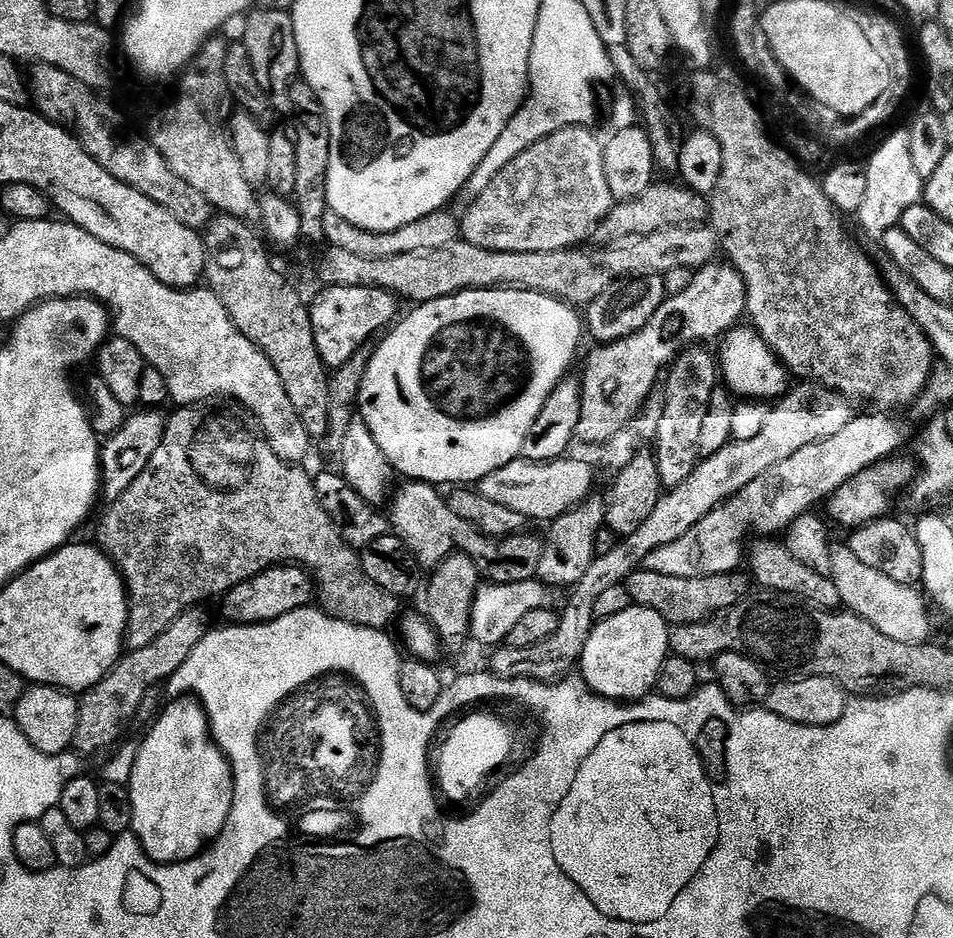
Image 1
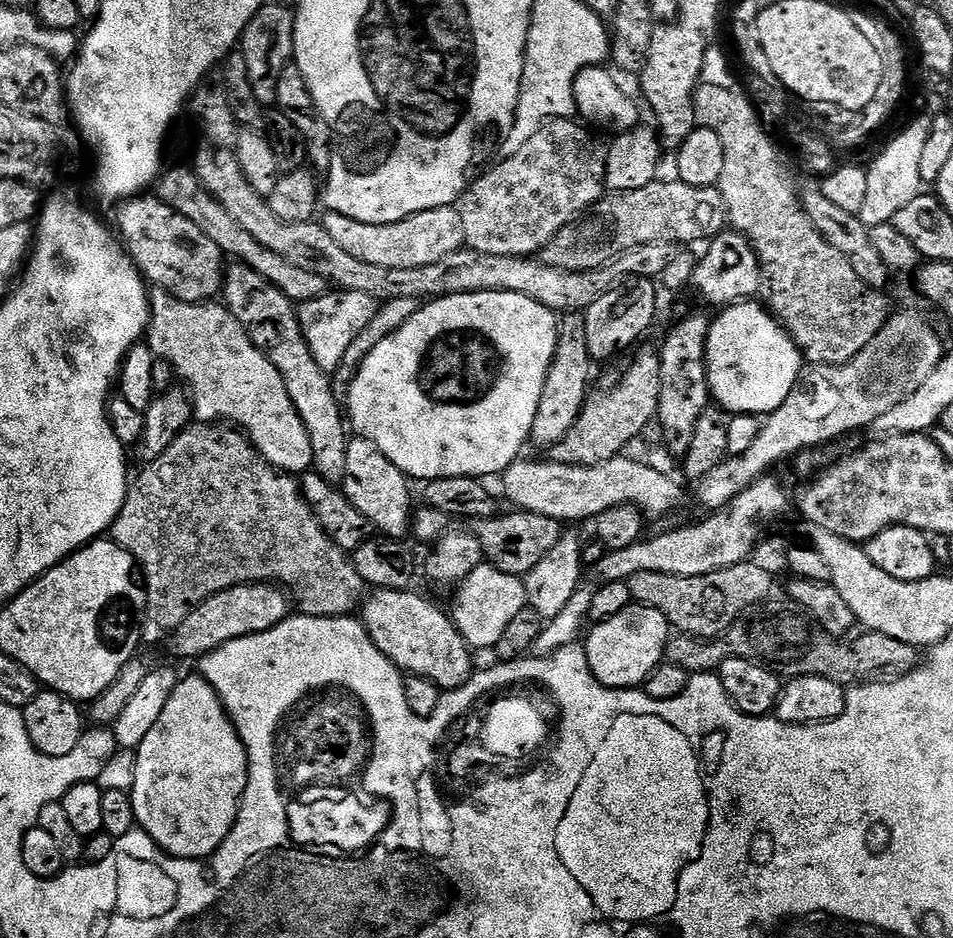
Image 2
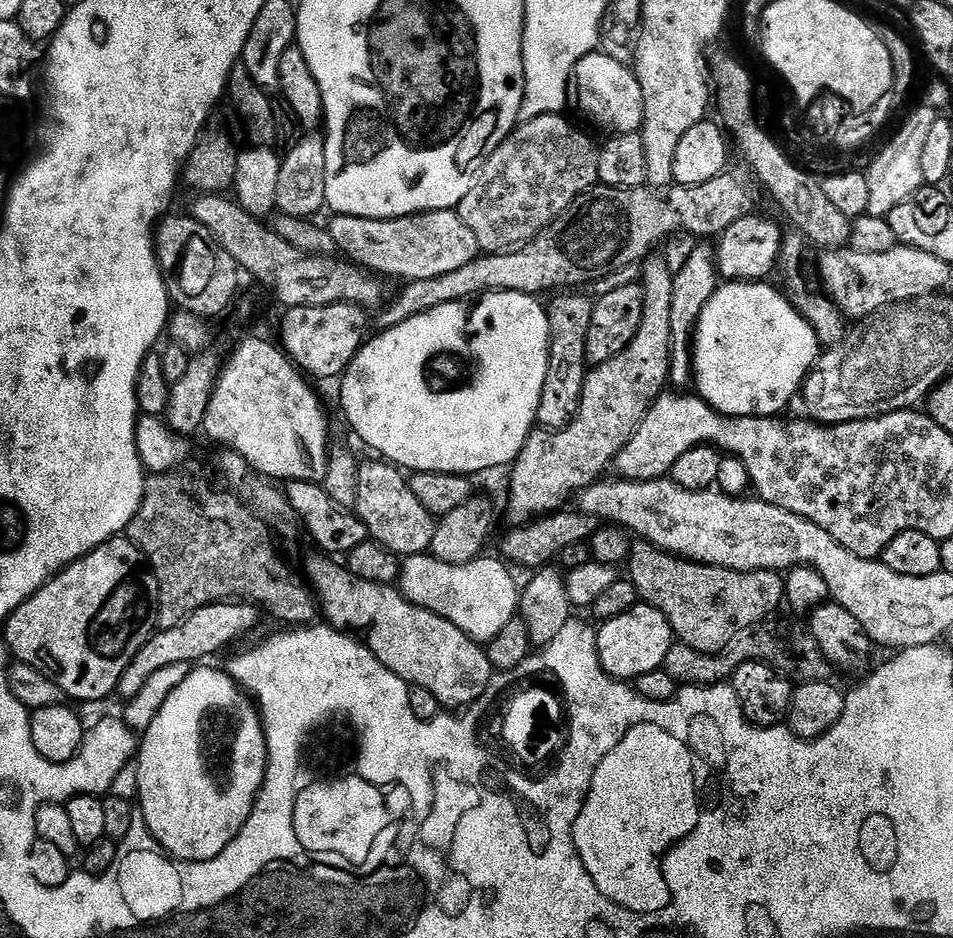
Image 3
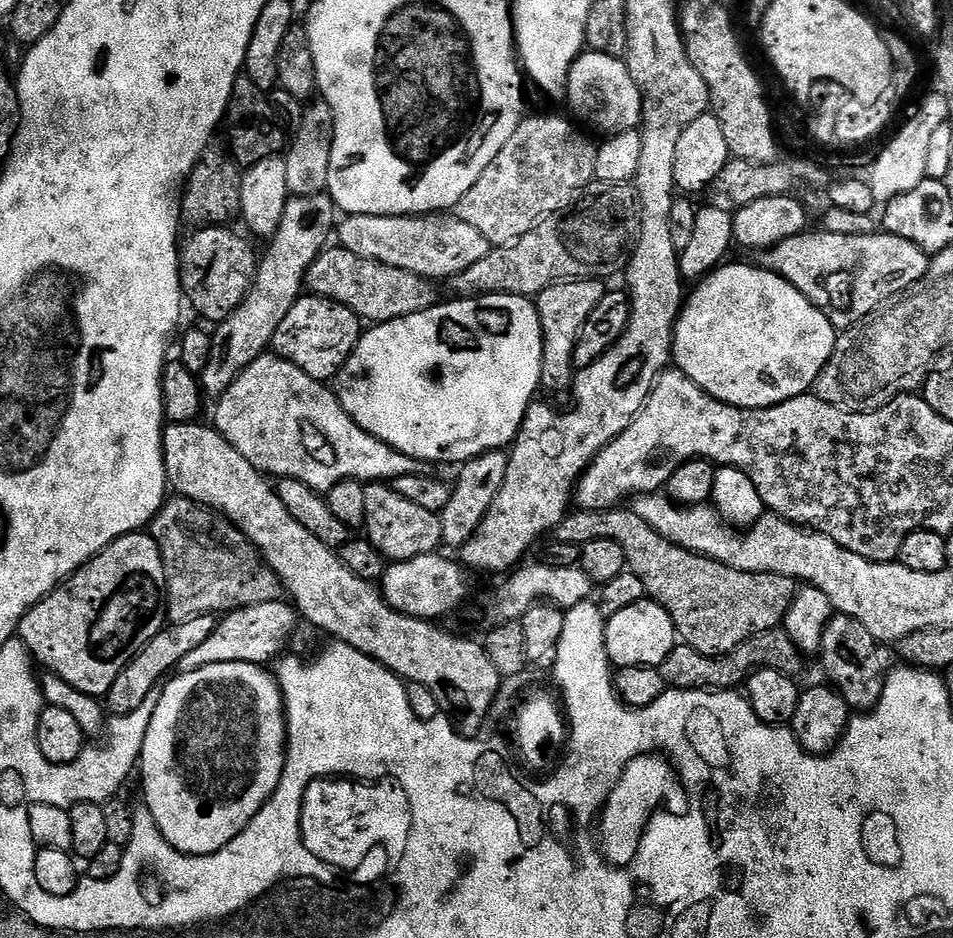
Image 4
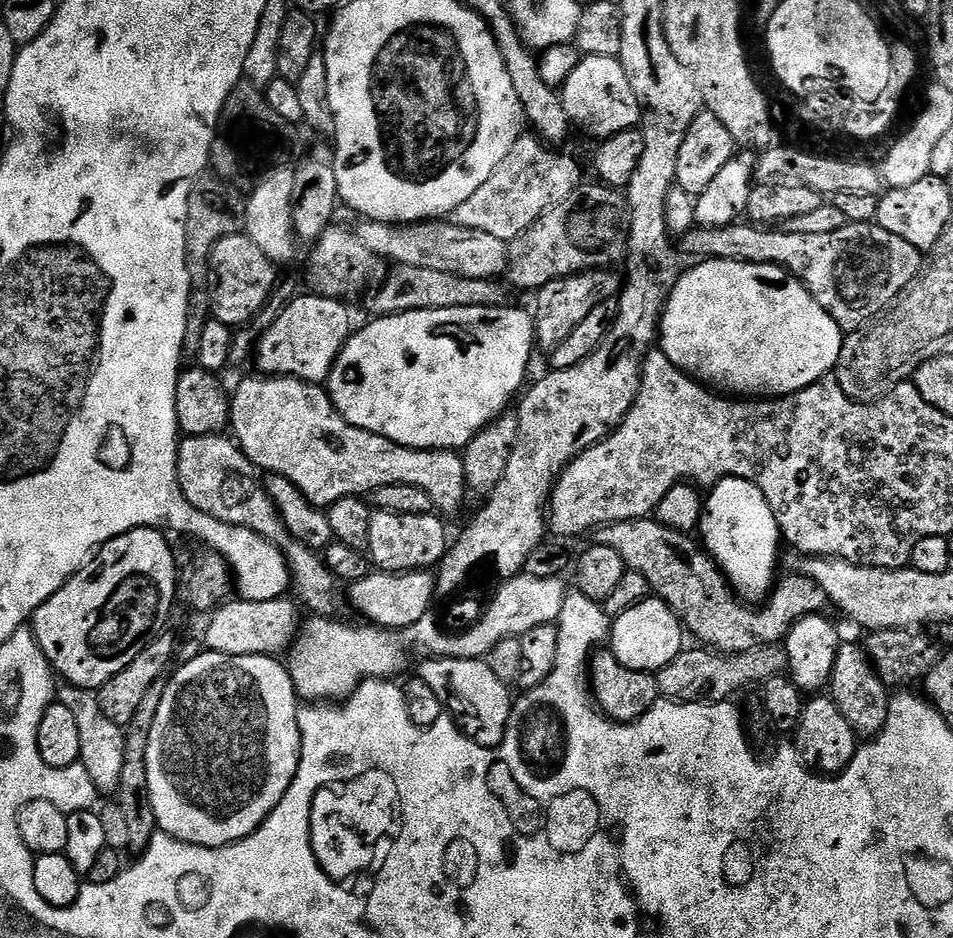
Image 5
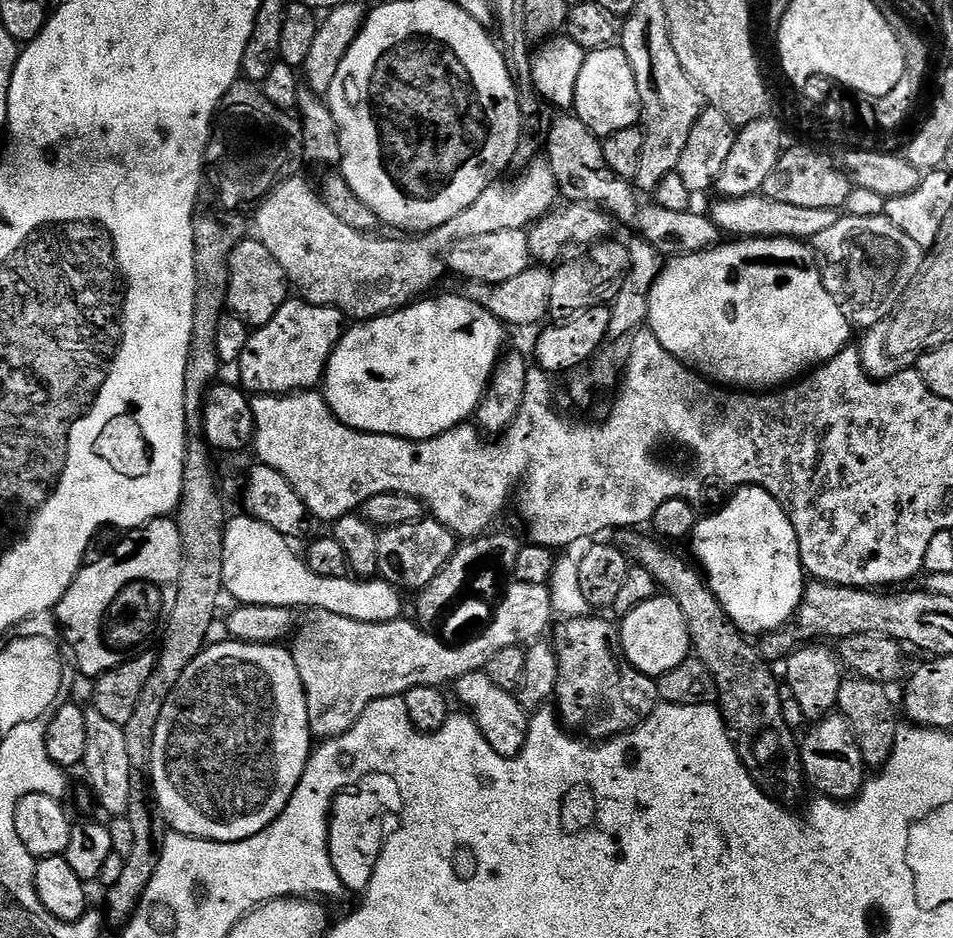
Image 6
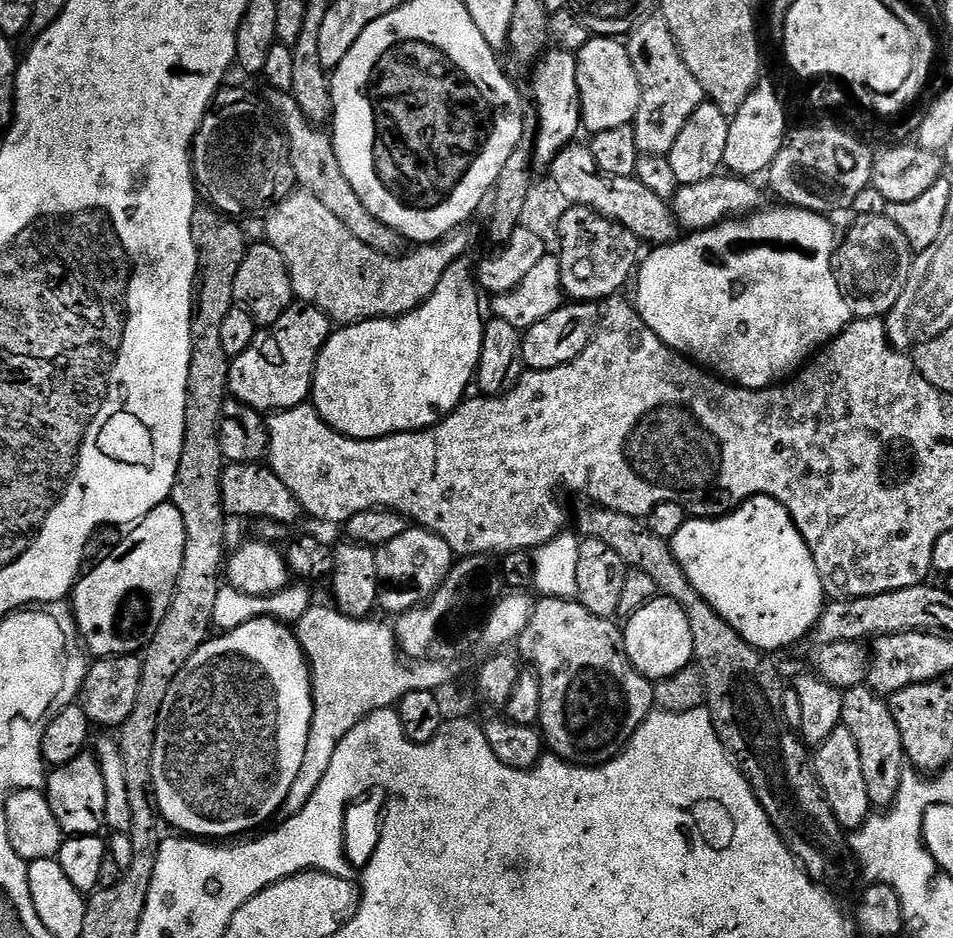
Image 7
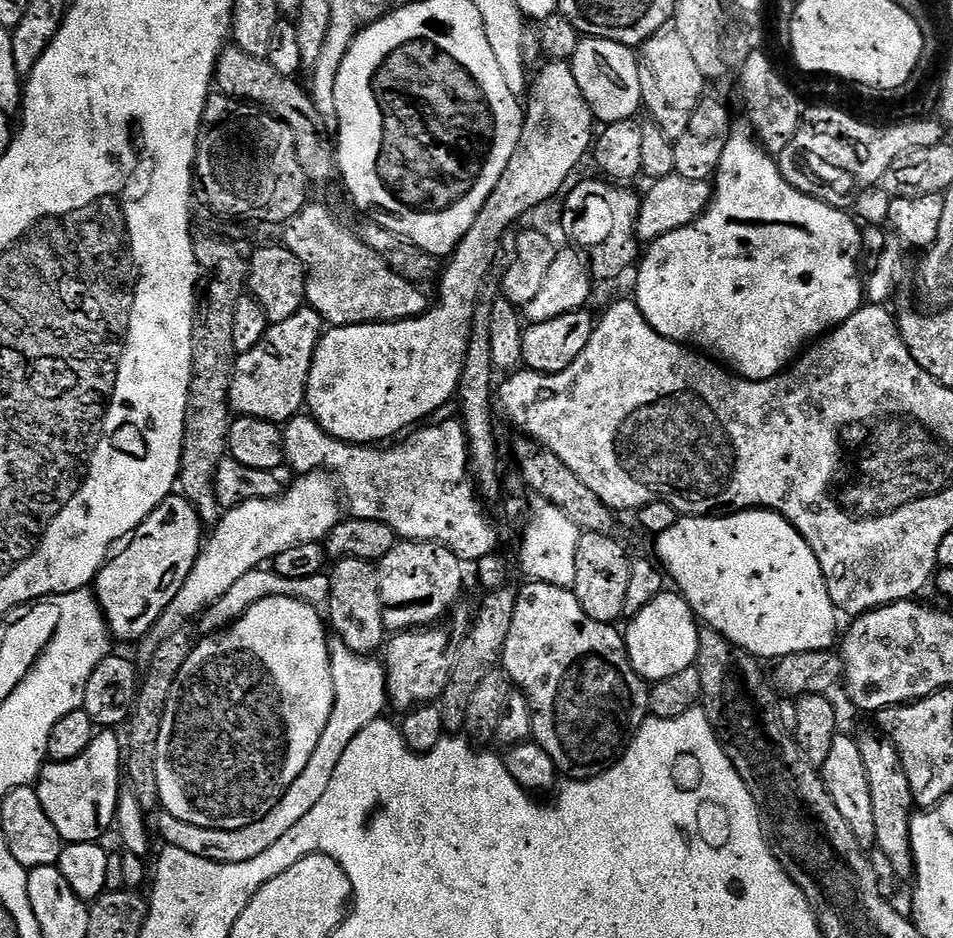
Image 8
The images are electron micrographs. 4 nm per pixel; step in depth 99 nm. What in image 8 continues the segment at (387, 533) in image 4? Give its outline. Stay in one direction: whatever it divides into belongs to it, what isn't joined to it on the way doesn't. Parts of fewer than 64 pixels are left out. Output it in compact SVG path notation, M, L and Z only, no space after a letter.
M427 540L397 542L394 550L390 550L390 554L378 562L378 586L382 590L385 629L395 634L405 630L419 630L443 621L440 619L455 606L464 588L464 568L465 565L453 554L451 548L443 544L433 544Z

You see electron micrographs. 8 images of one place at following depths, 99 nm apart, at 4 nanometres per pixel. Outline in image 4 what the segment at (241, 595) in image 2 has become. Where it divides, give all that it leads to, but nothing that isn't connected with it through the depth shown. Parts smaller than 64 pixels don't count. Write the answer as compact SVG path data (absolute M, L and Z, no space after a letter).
M199 616L190 618L190 622L169 623L158 634L154 634L154 638L150 638L150 642L146 642L146 646L139 654L124 667L122 674L114 678L106 697L107 711L112 716L120 716L137 710L138 706L142 706L150 690L161 686L165 677L179 669L182 658L186 658L186 654L190 654L197 646L202 646L202 642L206 642L206 638L214 634L217 623L216 616Z

